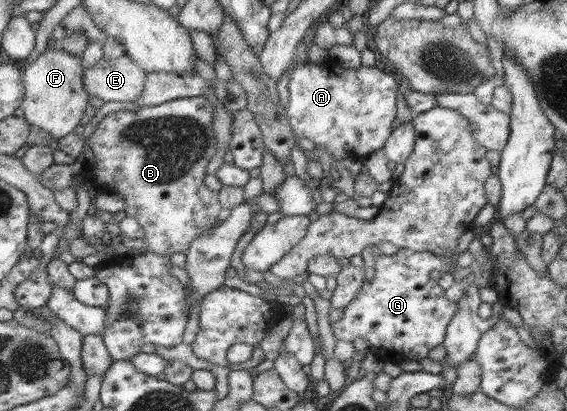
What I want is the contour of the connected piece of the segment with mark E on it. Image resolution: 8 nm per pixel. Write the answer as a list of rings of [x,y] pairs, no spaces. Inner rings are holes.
[[[126,55],[114,60],[100,59],[92,68],[84,69],[82,87],[88,97],[96,97],[103,102],[134,102],[140,96],[144,75],[145,72]]]

